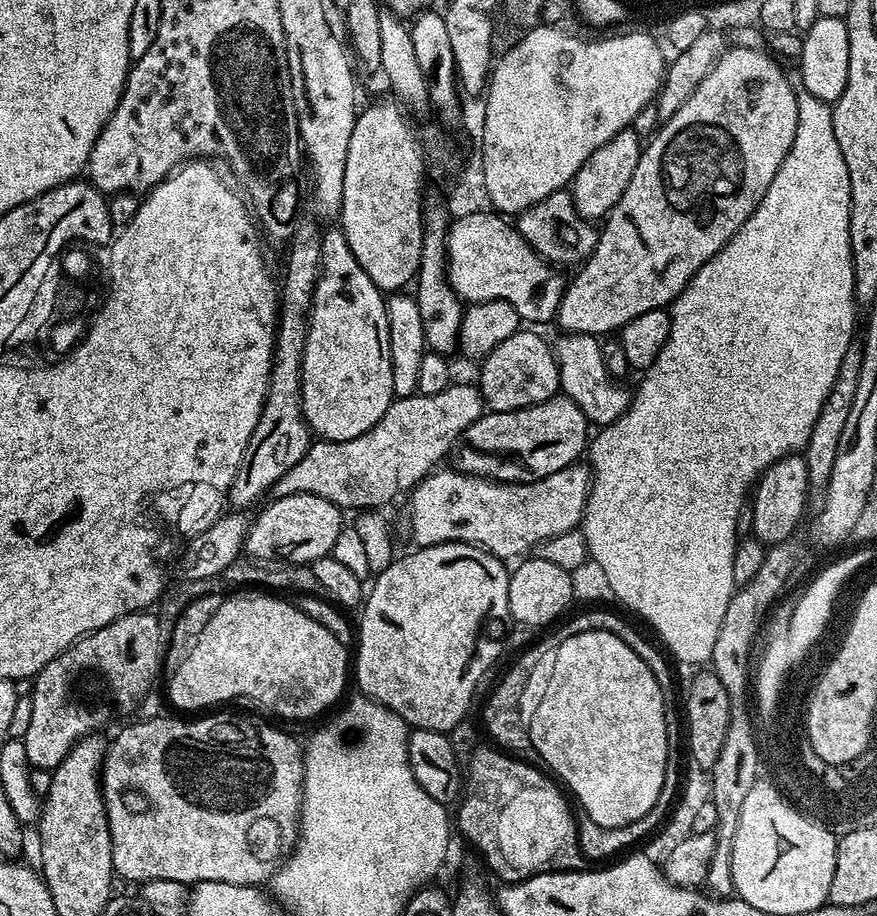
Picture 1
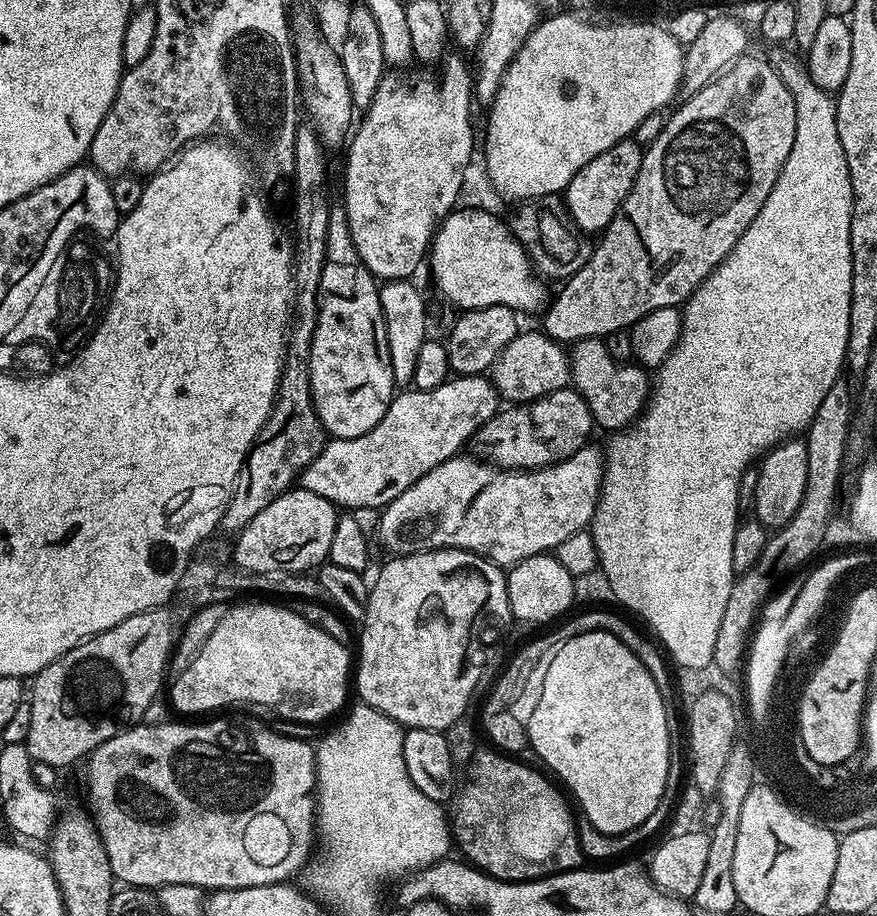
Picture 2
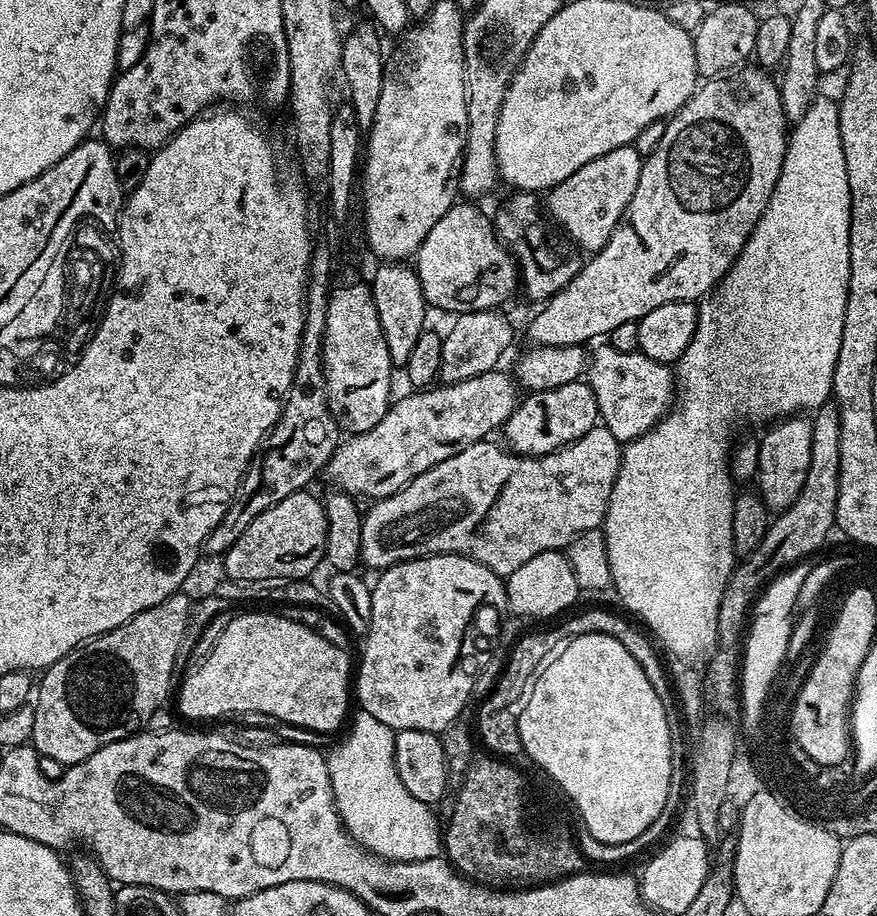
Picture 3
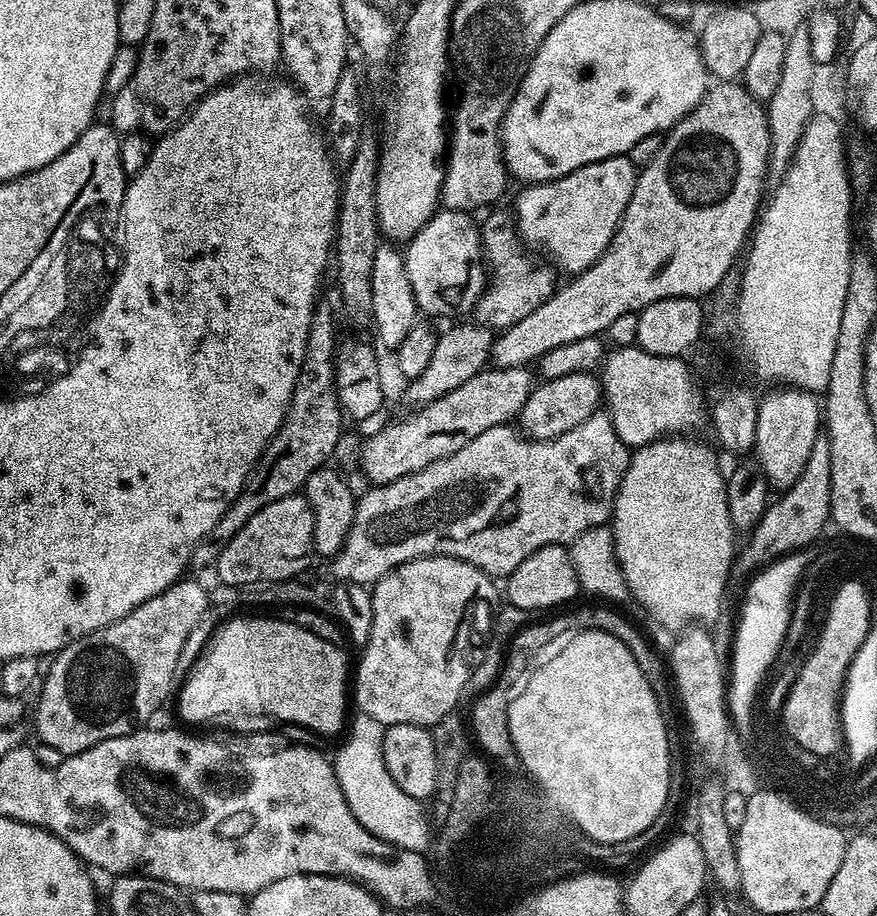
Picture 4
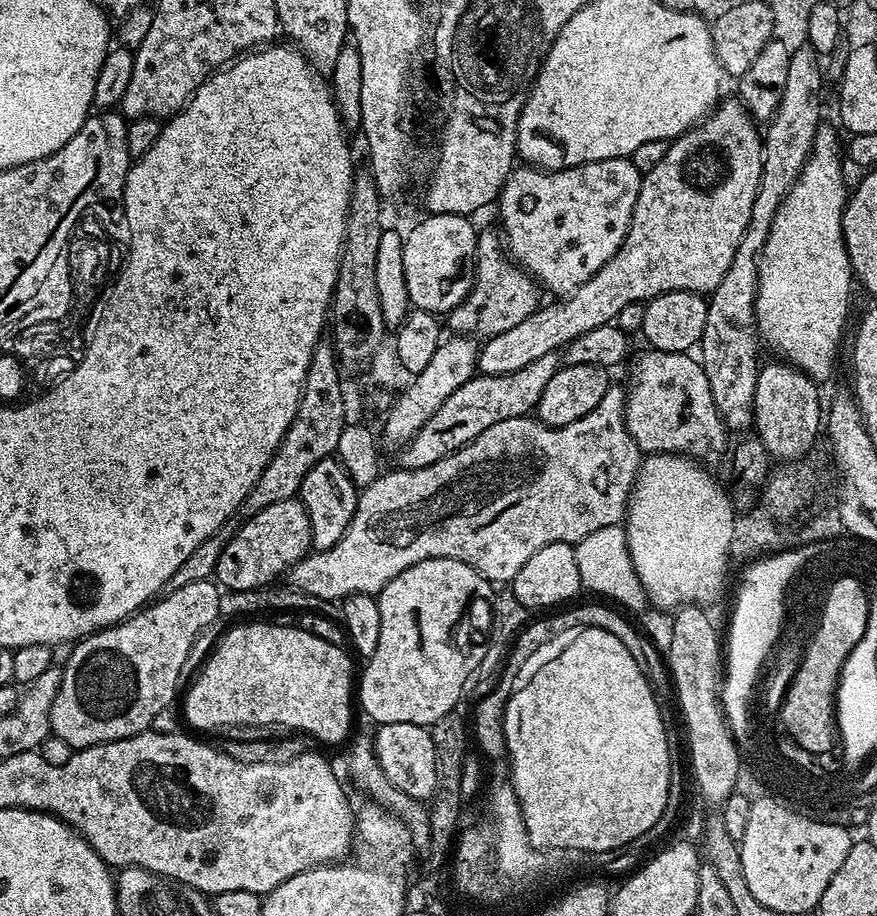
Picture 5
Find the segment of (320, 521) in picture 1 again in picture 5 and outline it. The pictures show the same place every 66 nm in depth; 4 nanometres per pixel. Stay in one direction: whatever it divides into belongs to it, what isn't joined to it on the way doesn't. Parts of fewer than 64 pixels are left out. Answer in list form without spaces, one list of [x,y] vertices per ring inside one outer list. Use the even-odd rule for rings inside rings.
[[[299,498],[274,502],[261,512],[251,513],[247,519],[240,529],[233,531],[216,560],[215,579],[228,590],[250,590],[267,585],[275,581],[272,580],[275,576],[283,577],[312,548],[310,518]]]

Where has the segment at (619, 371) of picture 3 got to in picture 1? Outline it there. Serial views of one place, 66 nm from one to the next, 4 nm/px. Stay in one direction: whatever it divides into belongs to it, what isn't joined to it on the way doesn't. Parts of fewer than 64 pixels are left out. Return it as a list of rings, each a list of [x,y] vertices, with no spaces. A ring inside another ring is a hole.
[[[581,332],[560,334],[556,344],[554,340],[554,355],[560,375],[560,392],[576,403],[578,410],[582,410],[589,422],[596,426],[613,424],[626,411],[629,393],[624,393],[616,385],[619,383],[616,383],[602,366],[602,350],[597,337],[587,336]]]

